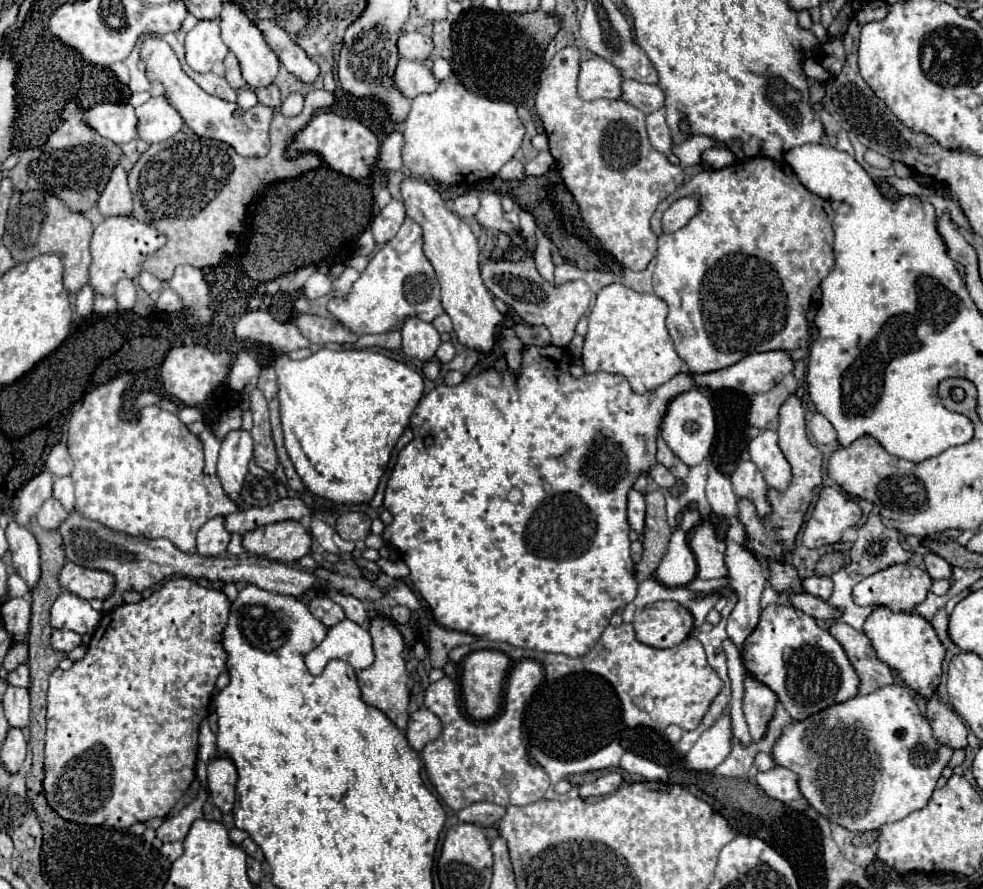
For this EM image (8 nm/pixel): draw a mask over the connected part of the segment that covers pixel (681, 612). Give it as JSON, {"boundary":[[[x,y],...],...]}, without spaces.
{"boundary":[[[663,600],[637,610],[633,626],[639,642],[653,648],[671,648],[689,636],[693,616],[679,602]]]}

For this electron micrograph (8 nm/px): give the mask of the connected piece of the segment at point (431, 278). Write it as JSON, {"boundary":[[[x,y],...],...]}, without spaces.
{"boundary":[[[409,216],[401,224],[397,236],[389,240],[361,272],[359,280],[351,286],[351,292],[339,298],[329,298],[327,310],[337,322],[349,332],[363,334],[381,334],[389,330],[401,330],[403,322],[411,316],[425,322],[443,314],[439,298],[439,282],[435,270],[427,256],[423,254],[423,230]]]}

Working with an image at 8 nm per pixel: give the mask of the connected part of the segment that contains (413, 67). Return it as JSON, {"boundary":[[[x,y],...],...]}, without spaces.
{"boundary":[[[399,58],[399,64],[395,68],[393,76],[395,88],[407,98],[415,98],[419,94],[429,94],[437,88],[437,80],[433,78],[431,70],[423,62],[413,62],[413,60],[403,60]]]}

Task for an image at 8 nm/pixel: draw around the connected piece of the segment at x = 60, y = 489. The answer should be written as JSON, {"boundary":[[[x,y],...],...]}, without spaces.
{"boundary":[[[69,476],[55,480],[55,484],[53,484],[53,498],[57,498],[63,504],[63,508],[67,508],[67,512],[73,510],[75,496],[73,496],[73,480]]]}

